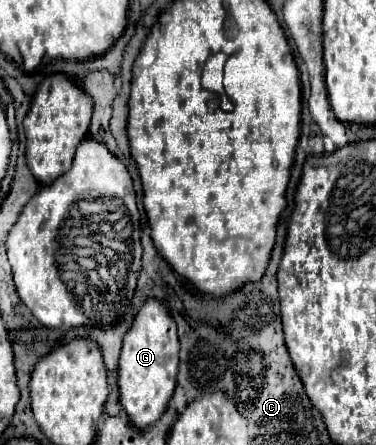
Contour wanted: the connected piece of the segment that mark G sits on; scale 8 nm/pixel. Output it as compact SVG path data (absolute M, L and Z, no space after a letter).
M148 297L122 339L122 353L118 361L120 403L136 427L148 427L160 419L174 393L176 373L178 373L176 323L172 321L166 305L160 299Z

